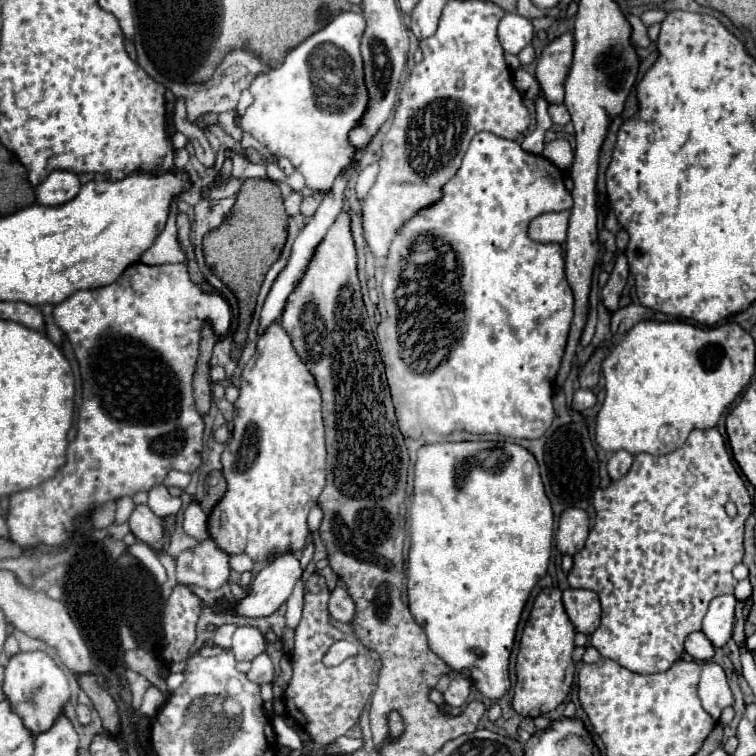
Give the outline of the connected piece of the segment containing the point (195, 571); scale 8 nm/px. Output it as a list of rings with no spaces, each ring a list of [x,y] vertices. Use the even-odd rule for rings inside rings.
[[[212,538],[196,544],[192,550],[182,552],[176,560],[176,576],[180,584],[218,590],[230,580],[228,554],[218,548]]]

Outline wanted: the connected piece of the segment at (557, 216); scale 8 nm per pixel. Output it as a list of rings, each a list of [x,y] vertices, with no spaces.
[[[570,210],[564,212],[548,212],[530,222],[530,238],[538,242],[558,242],[562,244],[566,240],[568,232],[568,218]]]

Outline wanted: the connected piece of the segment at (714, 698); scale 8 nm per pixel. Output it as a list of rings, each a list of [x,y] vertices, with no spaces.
[[[708,660],[702,664],[702,674],[700,674],[700,684],[698,684],[698,696],[702,700],[704,710],[718,720],[720,712],[724,706],[734,704],[734,696],[730,690],[730,684],[726,680],[726,674],[720,664]]]

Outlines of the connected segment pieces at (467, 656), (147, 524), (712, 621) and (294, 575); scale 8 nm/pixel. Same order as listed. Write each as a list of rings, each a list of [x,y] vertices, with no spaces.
[[[440,442],[432,446],[424,446],[418,450],[418,460],[414,466],[414,496],[410,508],[410,539],[404,539],[402,558],[404,558],[404,586],[402,586],[402,604],[410,602],[410,612],[416,622],[424,628],[428,636],[428,646],[436,652],[456,674],[462,670],[470,672],[472,684],[480,690],[482,696],[490,700],[500,700],[510,690],[510,652],[516,638],[516,628],[524,610],[526,600],[530,598],[536,582],[547,574],[552,550],[552,534],[554,534],[554,514],[550,502],[544,494],[544,486],[540,480],[536,458],[522,446],[510,442]]]
[[[138,504],[128,520],[130,530],[136,538],[146,542],[148,546],[160,550],[164,542],[164,528],[162,528],[162,518],[154,516],[152,510],[148,510],[146,504]]]
[[[734,594],[718,596],[710,602],[710,608],[702,620],[702,632],[716,648],[722,648],[732,636],[734,608],[736,608]]]
[[[288,552],[274,558],[262,572],[256,574],[246,598],[234,606],[234,612],[250,618],[274,614],[288,600],[294,584],[302,578],[302,572],[300,560],[294,554]]]

